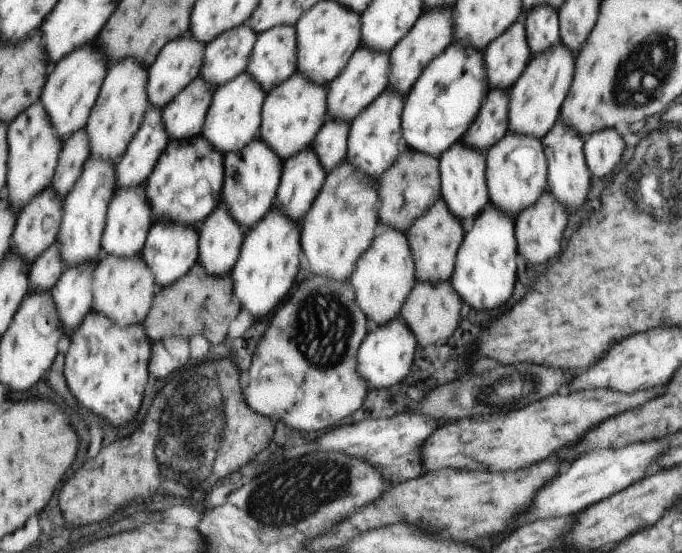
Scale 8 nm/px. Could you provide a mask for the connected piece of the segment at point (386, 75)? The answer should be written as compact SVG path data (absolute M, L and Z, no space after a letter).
M359 46L354 51L353 57L346 64L346 68L339 72L334 80L331 80L326 87L327 119L341 120L351 123L359 112L374 102L379 95L387 88L390 80L390 57L389 52L373 52Z

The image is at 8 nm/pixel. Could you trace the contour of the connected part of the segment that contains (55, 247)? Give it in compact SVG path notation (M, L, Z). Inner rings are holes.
M57 240L32 264L32 292L49 292L69 268L61 258L61 244Z

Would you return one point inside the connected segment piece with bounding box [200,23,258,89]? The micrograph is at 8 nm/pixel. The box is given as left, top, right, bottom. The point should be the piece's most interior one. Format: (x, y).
(226, 57)

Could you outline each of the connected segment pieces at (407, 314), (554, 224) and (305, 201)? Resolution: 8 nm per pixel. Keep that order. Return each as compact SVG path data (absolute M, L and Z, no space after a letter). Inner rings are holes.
M419 280L414 281L410 294L402 304L399 316L407 324L407 328L414 333L415 340L419 340L419 346L427 348L433 342L439 342L451 336L451 332L457 328L459 308L461 308L461 298L455 294L449 282L421 282Z
M545 192L531 207L525 208L514 219L515 240L519 244L519 256L523 258L525 264L543 264L557 256L561 250L561 232L565 228L567 214L563 210L559 200L553 198L551 192Z
M311 145L299 150L293 160L287 158L282 161L281 182L278 183L274 198L275 207L291 222L299 224L315 200L325 175Z

